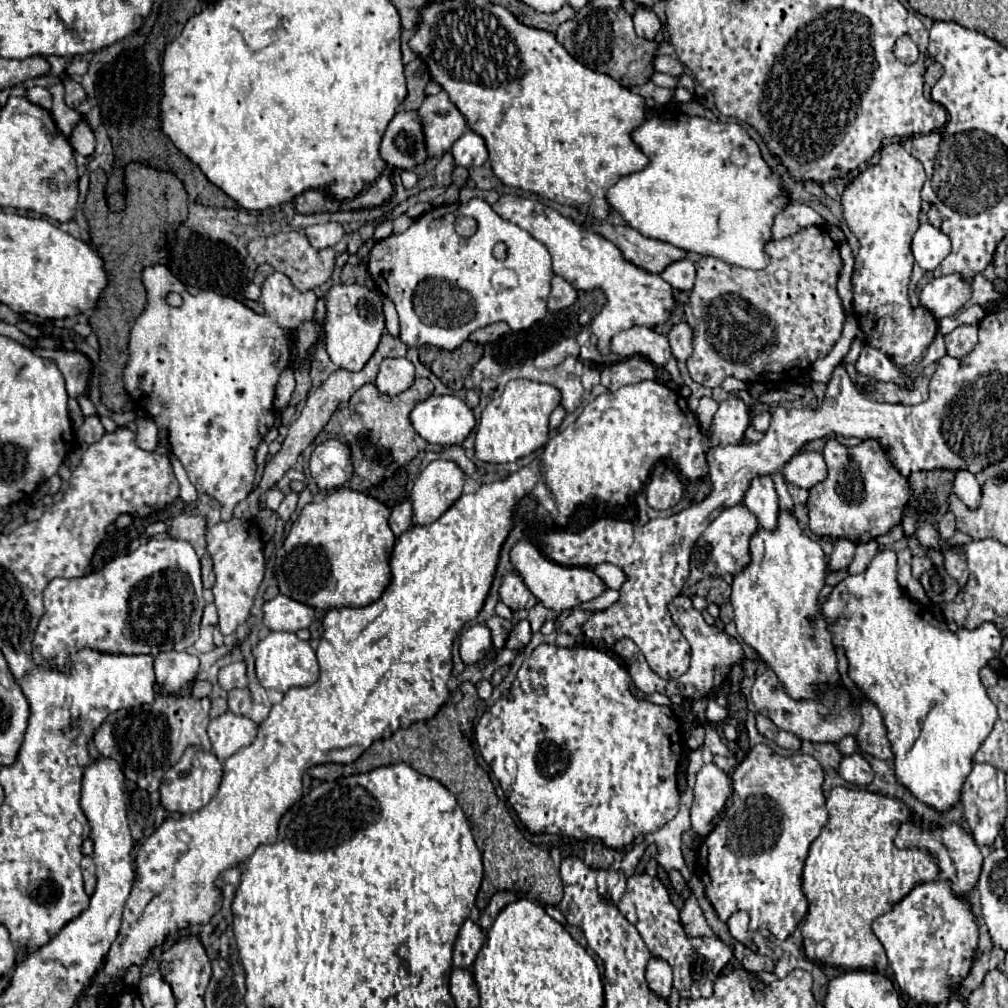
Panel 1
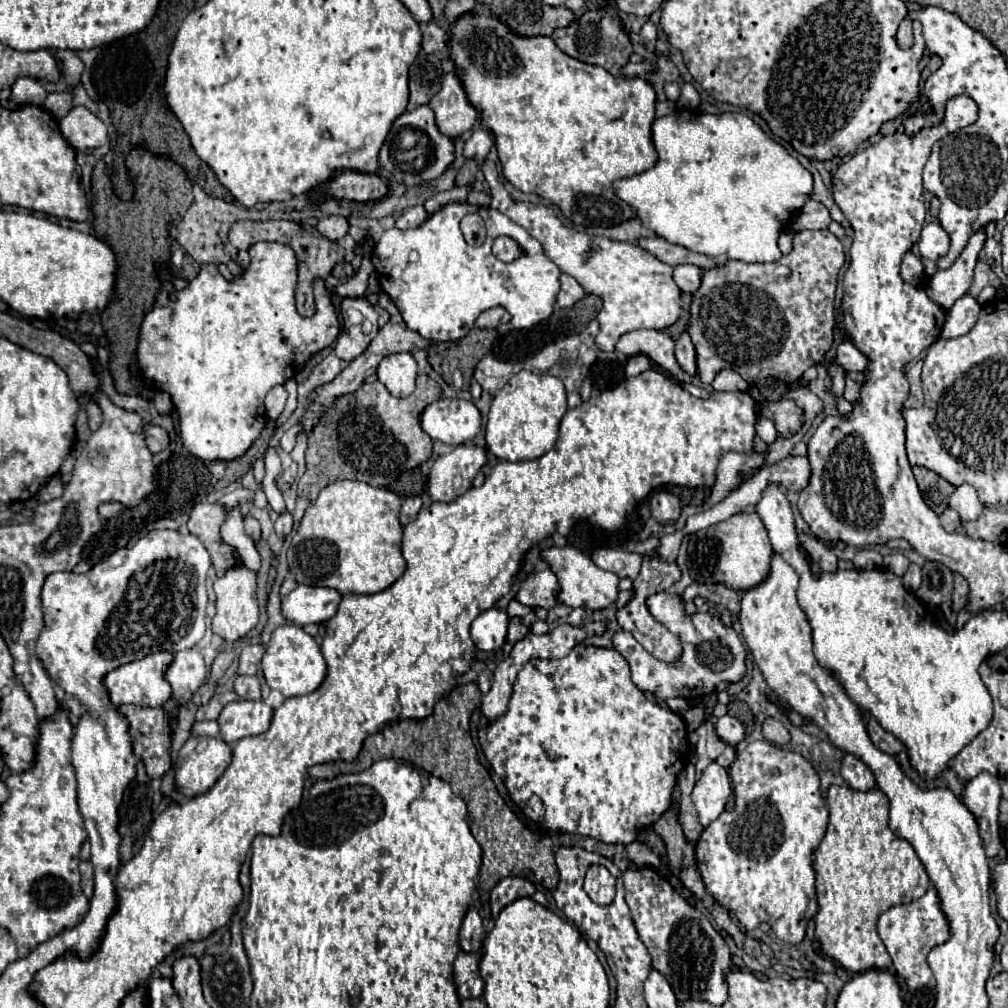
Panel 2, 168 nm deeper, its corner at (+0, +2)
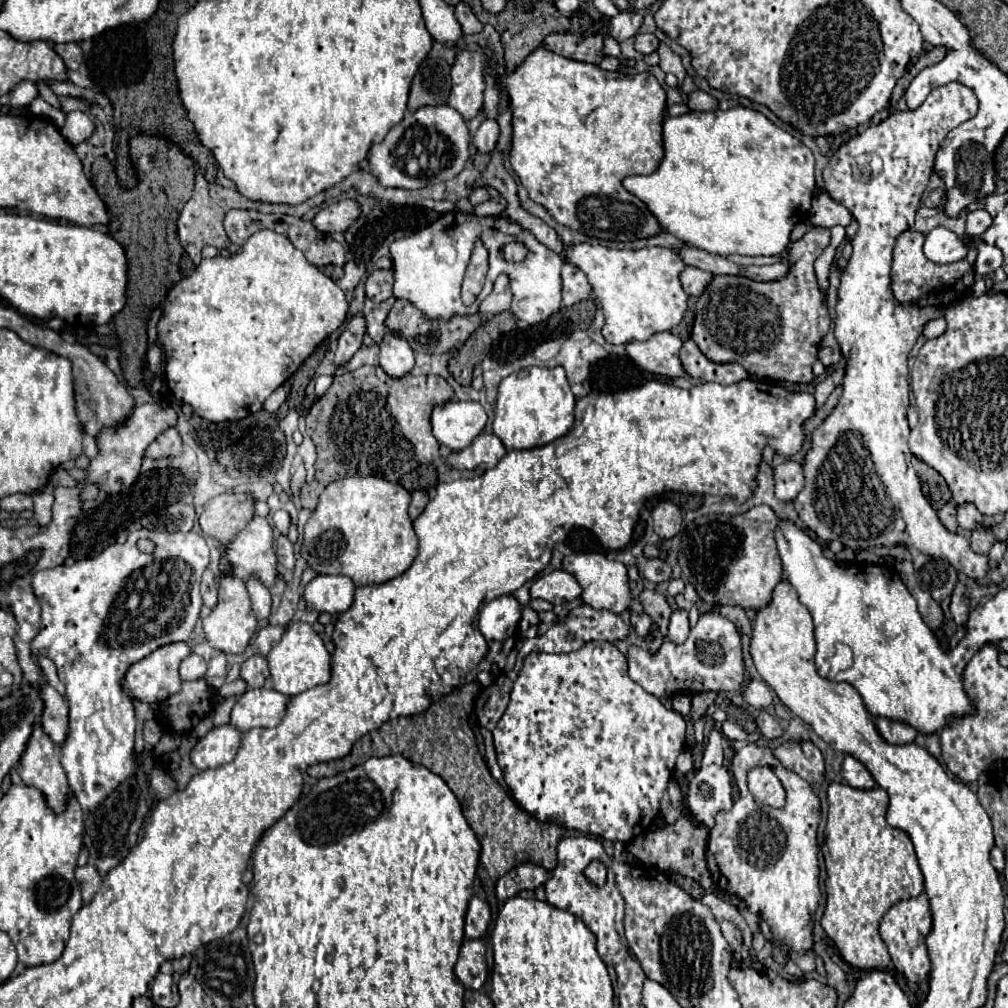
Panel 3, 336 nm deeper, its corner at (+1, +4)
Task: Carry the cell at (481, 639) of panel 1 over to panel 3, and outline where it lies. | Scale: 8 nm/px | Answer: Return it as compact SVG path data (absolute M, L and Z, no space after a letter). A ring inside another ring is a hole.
M499 596L479 614L479 630L487 642L503 642L517 634L521 606L513 596Z

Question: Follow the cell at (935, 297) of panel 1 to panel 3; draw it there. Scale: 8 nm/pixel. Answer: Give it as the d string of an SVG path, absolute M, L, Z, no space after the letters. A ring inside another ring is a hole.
M975 210L975 212L969 212L967 214L967 230L965 234L969 236L965 242L967 242L967 248L973 248L975 246L975 240L979 240L979 236L991 226L991 216L987 214L987 210Z

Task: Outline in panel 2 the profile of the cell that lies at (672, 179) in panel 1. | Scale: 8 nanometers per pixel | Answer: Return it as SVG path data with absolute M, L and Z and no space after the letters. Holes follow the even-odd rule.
M682 110L682 112L676 112L676 114L670 114L670 116L664 116L664 118L656 118L654 126L652 126L652 140L654 140L654 146L656 146L656 152L660 156L660 160L656 162L654 168L642 172L642 174L636 174L636 176L630 176L630 178L622 178L622 180L616 180L614 182L614 190L616 194L628 202L632 208L636 208L638 212L638 218L640 222L650 228L652 232L656 232L660 238L672 242L672 244L678 244L678 246L684 246L688 250L694 250L694 252L700 252L700 254L706 254L706 256L728 256L728 258L734 258L734 260L742 260L742 262L776 262L782 252L778 248L778 236L784 228L786 222L792 220L794 212L798 212L808 200L810 200L810 194L812 194L812 174L798 162L798 158L794 158L792 154L788 154L788 150L774 142L750 116L742 114L742 112L724 112L724 114L704 114L704 112L690 112L690 110Z

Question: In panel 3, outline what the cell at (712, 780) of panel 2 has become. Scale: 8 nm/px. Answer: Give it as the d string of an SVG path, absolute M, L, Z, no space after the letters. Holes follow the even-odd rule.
M717 764L705 766L689 782L687 790L689 810L699 822L711 828L715 824L717 812L729 810L733 806L731 792L733 792L731 774L727 772L727 768Z

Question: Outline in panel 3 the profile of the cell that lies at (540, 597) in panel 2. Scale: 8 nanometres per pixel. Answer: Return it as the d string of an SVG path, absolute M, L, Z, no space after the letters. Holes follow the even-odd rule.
M553 570L541 578L537 578L529 590L531 598L541 598L551 604L565 604L581 596L581 586L577 580L563 572L563 570Z

